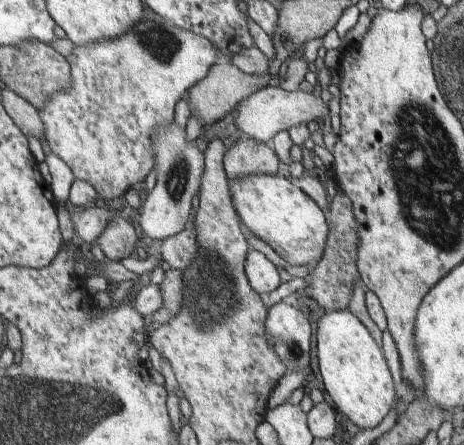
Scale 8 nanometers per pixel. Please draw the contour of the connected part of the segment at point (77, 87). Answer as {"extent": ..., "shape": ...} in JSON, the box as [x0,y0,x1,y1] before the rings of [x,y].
{"extent":[39,19,222,203],"shape":[[[143,19],[130,29],[121,38],[97,42],[94,46],[77,46],[68,57],[72,65],[73,83],[67,92],[59,92],[53,98],[50,98],[49,105],[44,110],[39,110],[44,122],[46,123],[46,137],[51,150],[55,152],[72,170],[76,178],[89,182],[98,192],[101,198],[107,202],[117,203],[120,197],[123,197],[133,185],[139,181],[144,182],[151,169],[156,164],[154,157],[154,133],[163,128],[166,130],[169,124],[175,120],[176,107],[184,95],[202,79],[205,79],[213,64],[222,61],[220,49],[207,36],[198,34],[191,29],[177,27],[172,21],[159,19],[159,23]]]}

